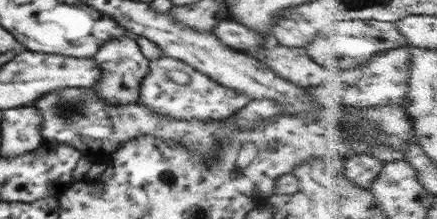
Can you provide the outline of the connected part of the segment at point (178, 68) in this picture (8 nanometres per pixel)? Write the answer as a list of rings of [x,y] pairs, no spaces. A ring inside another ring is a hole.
[[[165,55],[149,62],[149,73],[140,83],[139,99],[153,113],[187,121],[223,120],[250,102],[244,93],[219,85],[194,67]]]

